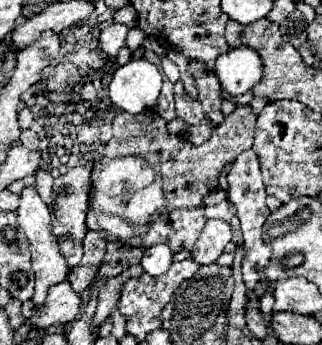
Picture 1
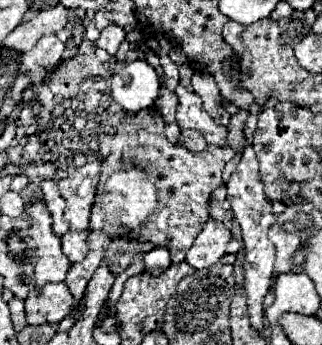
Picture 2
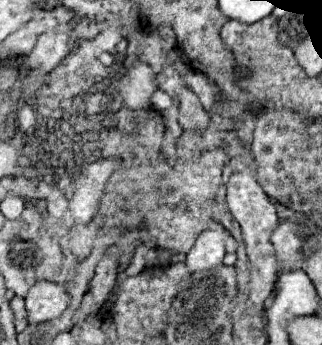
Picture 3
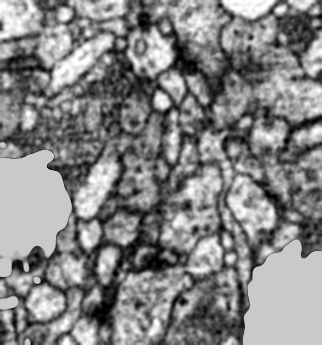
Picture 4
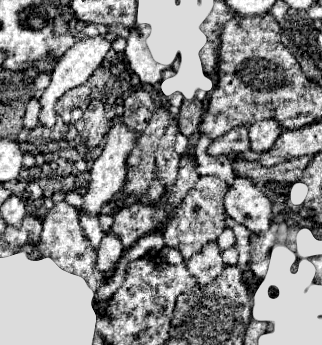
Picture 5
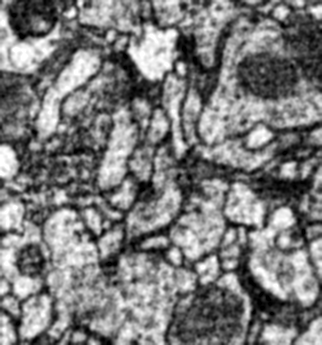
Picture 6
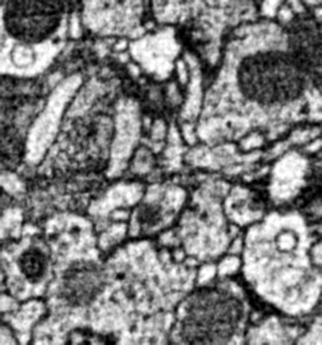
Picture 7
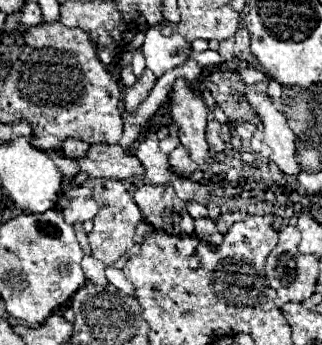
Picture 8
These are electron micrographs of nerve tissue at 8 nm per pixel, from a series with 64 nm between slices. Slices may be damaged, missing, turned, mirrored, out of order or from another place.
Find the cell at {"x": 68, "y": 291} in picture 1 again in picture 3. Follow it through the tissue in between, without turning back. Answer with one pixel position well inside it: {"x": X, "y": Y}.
{"x": 45, "y": 301}

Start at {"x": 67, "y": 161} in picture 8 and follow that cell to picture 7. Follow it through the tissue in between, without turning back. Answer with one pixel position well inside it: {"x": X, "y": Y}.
{"x": 298, "y": 137}

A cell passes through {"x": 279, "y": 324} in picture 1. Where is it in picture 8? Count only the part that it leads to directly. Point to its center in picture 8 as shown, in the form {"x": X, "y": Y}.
{"x": 0, "y": 342}

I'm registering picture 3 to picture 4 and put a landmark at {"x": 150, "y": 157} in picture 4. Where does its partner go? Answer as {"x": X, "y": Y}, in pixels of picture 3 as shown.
{"x": 150, "y": 157}

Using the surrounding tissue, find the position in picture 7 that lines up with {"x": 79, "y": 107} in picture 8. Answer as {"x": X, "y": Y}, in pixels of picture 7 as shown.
{"x": 242, "y": 107}

